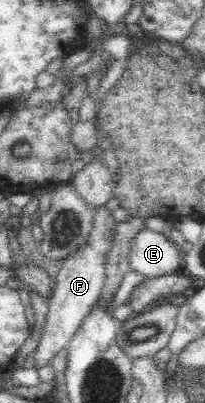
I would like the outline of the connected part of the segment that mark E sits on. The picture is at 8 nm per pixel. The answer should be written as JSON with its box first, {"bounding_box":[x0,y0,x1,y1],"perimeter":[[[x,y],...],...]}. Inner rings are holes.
{"bounding_box":[130,229,184,278],"perimeter":[[[143,229],[135,235],[130,250],[130,270],[147,278],[172,274],[183,264],[184,250],[176,246],[168,233]]]}

